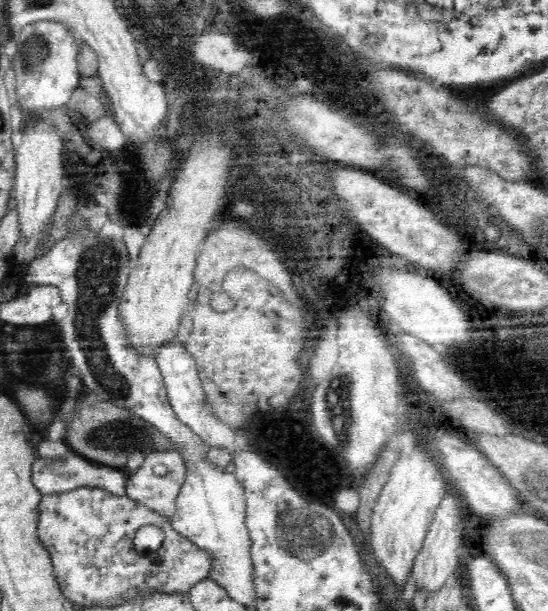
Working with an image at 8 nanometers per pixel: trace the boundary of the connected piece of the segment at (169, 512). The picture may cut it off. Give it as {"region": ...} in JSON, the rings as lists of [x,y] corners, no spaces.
{"region":[[[178,450],[152,452],[145,457],[143,464],[133,474],[127,474],[126,483],[124,483],[126,496],[156,510],[156,513],[164,517],[171,518],[174,515],[176,500],[186,476],[185,459],[181,457]]]}

